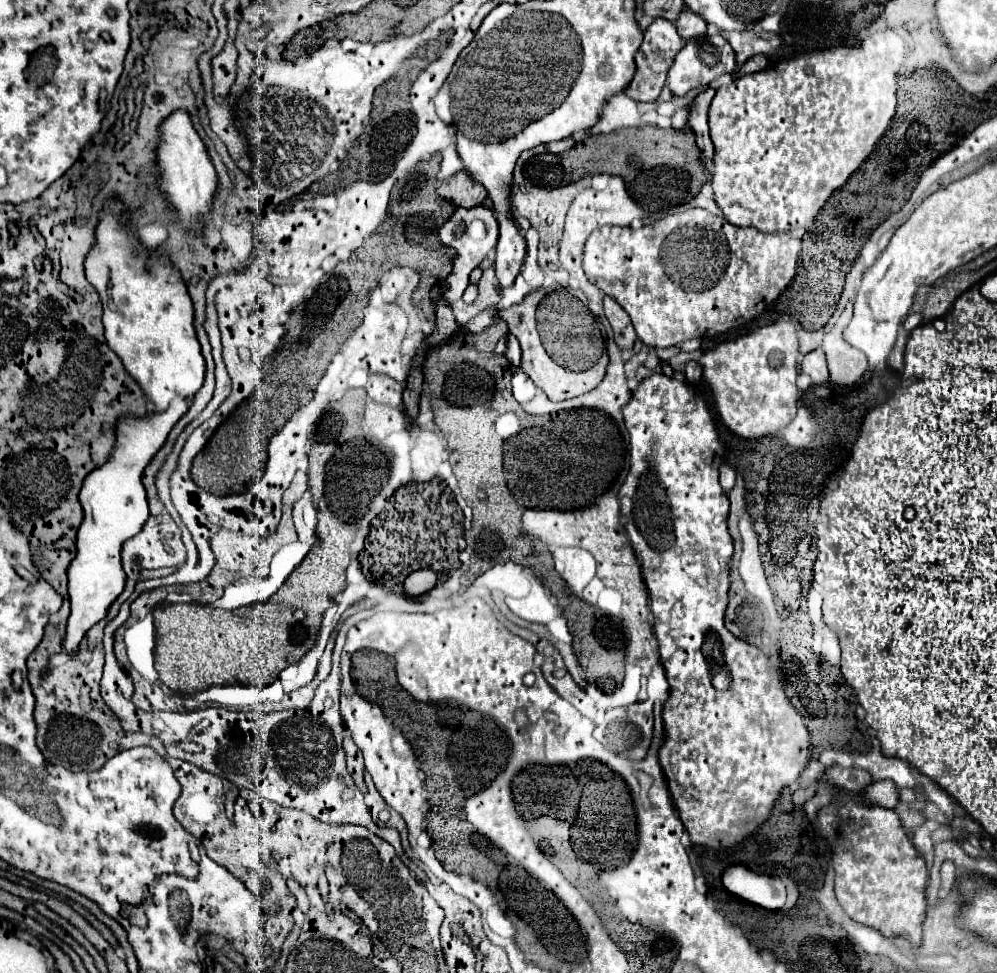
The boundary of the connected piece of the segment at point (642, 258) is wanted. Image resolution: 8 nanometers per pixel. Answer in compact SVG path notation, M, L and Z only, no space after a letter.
M688 202L688 206L691 208L686 210L685 204L667 208L667 211L671 211L671 216L655 220L655 222L651 222L651 224L639 228L639 230L619 228L619 226L603 226L603 228L591 232L591 236L587 238L585 248L583 248L583 270L585 270L587 278L589 278L589 282L595 284L607 296L611 296L611 298L615 298L619 302L619 306L629 314L631 324L635 326L635 332L637 332L639 340L645 346L651 346L651 348L669 348L669 346L677 346L677 344L681 344L685 340L691 340L691 338L723 334L723 332L727 332L731 328L737 328L737 326L753 320L755 316L762 313L777 299L777 296L783 292L783 288L793 280L795 270L797 270L797 258L799 258L799 252L801 252L801 240L795 240L789 234L759 234L759 230L737 228L737 226L731 226L723 216L709 214L709 212L705 212L701 208L692 206L690 202Z

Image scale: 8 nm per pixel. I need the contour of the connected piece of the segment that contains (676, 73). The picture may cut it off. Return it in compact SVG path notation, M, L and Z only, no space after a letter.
M721 34L697 36L693 40L689 40L685 44L685 48L677 54L675 64L671 66L671 70L667 74L667 86L671 88L671 92L675 96L685 96L691 88L707 86L715 78L719 78L723 74L731 74L733 68L735 68L735 52L733 52L731 44L727 42L727 38L723 38Z

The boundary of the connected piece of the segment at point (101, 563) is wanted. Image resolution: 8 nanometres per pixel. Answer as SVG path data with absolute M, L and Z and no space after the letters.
M177 398L165 412L147 412L143 418L121 416L115 426L115 448L111 450L107 462L93 470L83 482L79 500L85 510L85 518L77 532L77 556L67 570L71 616L67 622L63 650L69 656L79 652L85 632L107 616L107 608L123 592L125 572L121 568L121 546L131 536L139 534L149 518L141 474L189 406L189 398Z

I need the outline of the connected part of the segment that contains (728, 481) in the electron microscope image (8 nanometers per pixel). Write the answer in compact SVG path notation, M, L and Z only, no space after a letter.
M721 464L719 466L719 482L725 488L725 492L729 492L733 488L733 484L735 484L735 470L731 466L727 466L727 464Z

